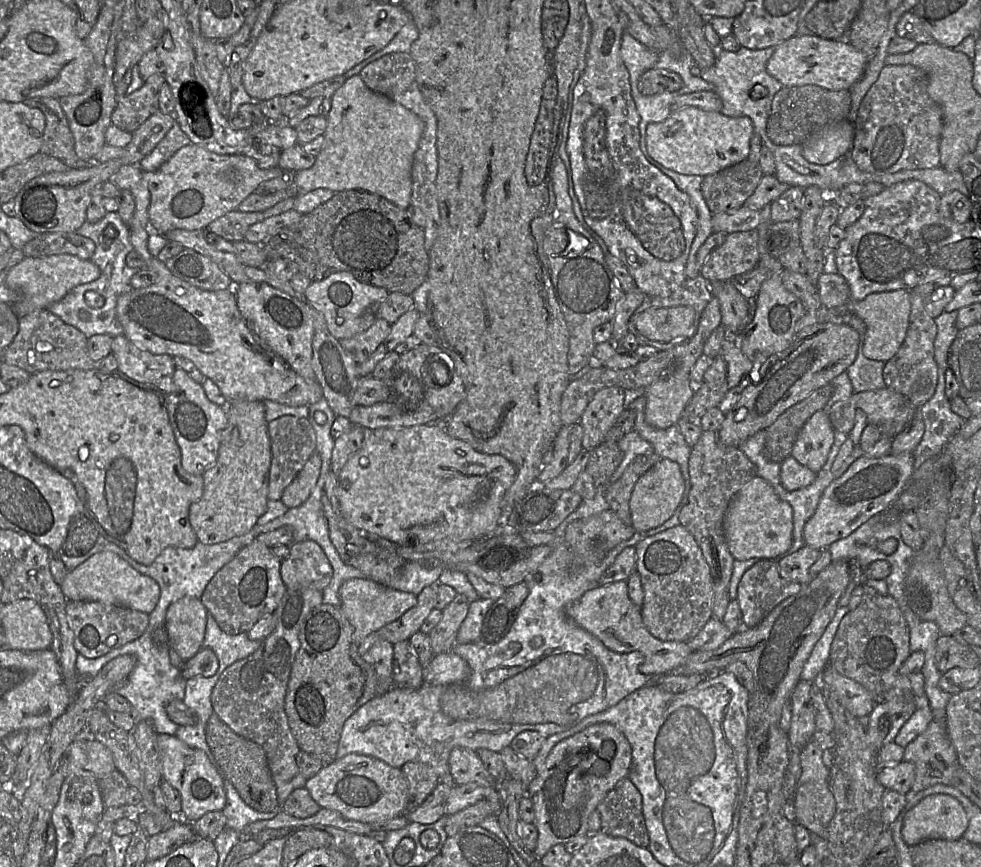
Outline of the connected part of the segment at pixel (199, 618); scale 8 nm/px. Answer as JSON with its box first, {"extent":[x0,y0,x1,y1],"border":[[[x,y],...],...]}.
{"extent":[164,596,207,662],"border":[[[188,596],[170,604],[166,611],[164,627],[169,645],[184,662],[202,648],[207,613],[201,599]]]}

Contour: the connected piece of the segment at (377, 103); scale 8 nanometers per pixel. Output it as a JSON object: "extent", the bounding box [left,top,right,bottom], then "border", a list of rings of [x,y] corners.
{"extent":[295,74,424,209],"border":[[[359,74],[346,78],[330,100],[324,143],[314,165],[295,172],[297,191],[308,193],[320,188],[334,193],[364,190],[407,209],[411,205],[413,159],[424,122],[401,104],[370,90]]]}

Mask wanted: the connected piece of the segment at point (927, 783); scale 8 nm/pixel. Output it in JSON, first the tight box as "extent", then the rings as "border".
{"extent":[903,719,959,793],"border":[[[934,719],[922,734],[904,748],[903,760],[915,765],[911,793],[937,784],[951,786],[959,765],[946,725]]]}

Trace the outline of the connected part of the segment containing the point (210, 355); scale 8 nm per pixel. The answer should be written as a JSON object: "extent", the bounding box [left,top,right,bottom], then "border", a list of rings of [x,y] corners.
{"extent":[112,165,323,407],"border":[[[123,165],[114,174],[112,181],[120,190],[129,190],[135,201],[135,210],[129,225],[129,236],[133,249],[144,259],[147,270],[157,274],[157,280],[152,285],[134,289],[121,294],[117,299],[117,318],[123,327],[123,335],[140,348],[152,354],[168,354],[180,356],[194,363],[197,369],[212,380],[229,402],[248,400],[271,400],[291,407],[309,406],[321,400],[323,392],[320,384],[314,380],[306,380],[294,372],[279,356],[277,356],[263,341],[259,344],[254,339],[254,331],[239,312],[233,289],[206,291],[174,276],[163,261],[152,256],[147,247],[151,231],[148,217],[150,192],[147,183],[142,178],[142,170],[138,165]]]}

